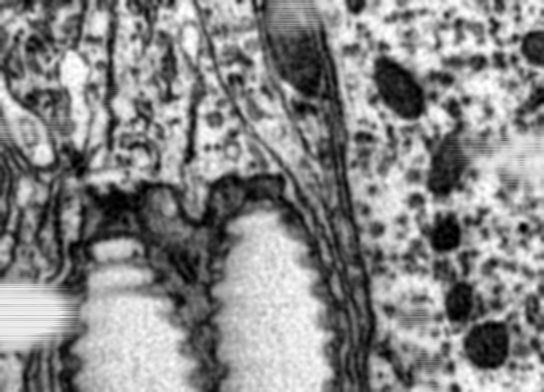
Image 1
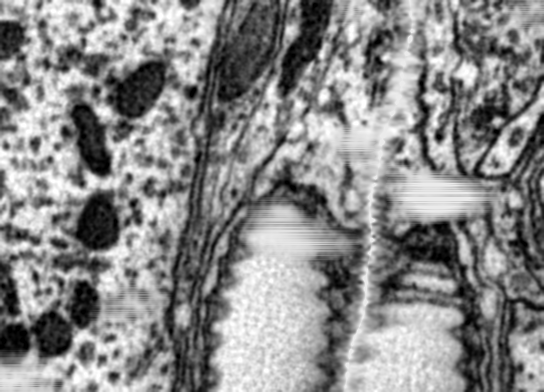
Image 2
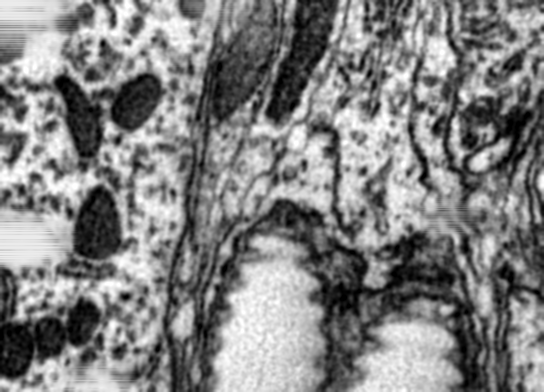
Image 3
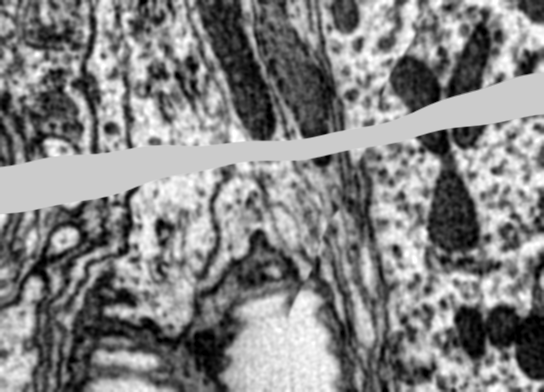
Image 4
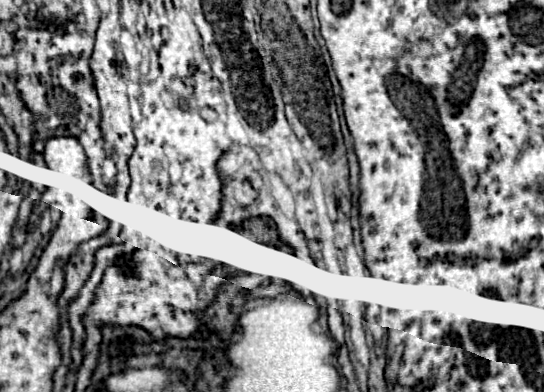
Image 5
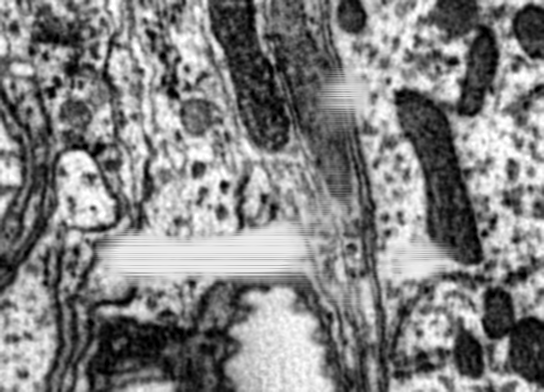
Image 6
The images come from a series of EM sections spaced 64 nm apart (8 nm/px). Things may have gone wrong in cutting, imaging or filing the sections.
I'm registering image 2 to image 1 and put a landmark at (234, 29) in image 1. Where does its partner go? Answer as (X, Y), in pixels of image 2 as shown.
(309, 23)

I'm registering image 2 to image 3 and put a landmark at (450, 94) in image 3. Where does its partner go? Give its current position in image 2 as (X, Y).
(449, 100)

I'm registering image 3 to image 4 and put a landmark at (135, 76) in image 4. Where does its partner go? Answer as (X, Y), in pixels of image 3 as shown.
(400, 81)

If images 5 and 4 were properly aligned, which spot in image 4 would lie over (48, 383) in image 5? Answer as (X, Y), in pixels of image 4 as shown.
(36, 382)

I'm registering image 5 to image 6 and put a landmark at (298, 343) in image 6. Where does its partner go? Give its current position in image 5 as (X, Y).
(304, 365)

